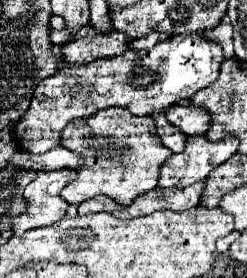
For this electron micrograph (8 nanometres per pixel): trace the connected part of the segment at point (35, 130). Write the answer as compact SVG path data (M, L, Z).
M176 34L158 42L152 50L128 50L122 56L100 58L88 64L71 65L58 74L42 80L34 90L28 112L16 124L16 138L20 148L34 154L48 152L60 144L62 130L76 118L92 116L110 106L128 108L136 116L150 116L164 112L178 100L192 98L194 92L218 78L222 48L204 34Z

